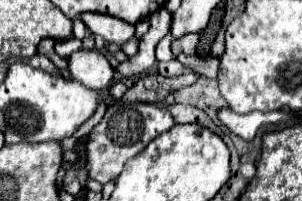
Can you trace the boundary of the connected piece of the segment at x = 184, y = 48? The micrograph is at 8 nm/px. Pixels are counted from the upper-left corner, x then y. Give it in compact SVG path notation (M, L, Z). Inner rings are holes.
M186 34L184 38L178 38L172 42L172 54L194 54L198 44L198 34Z

